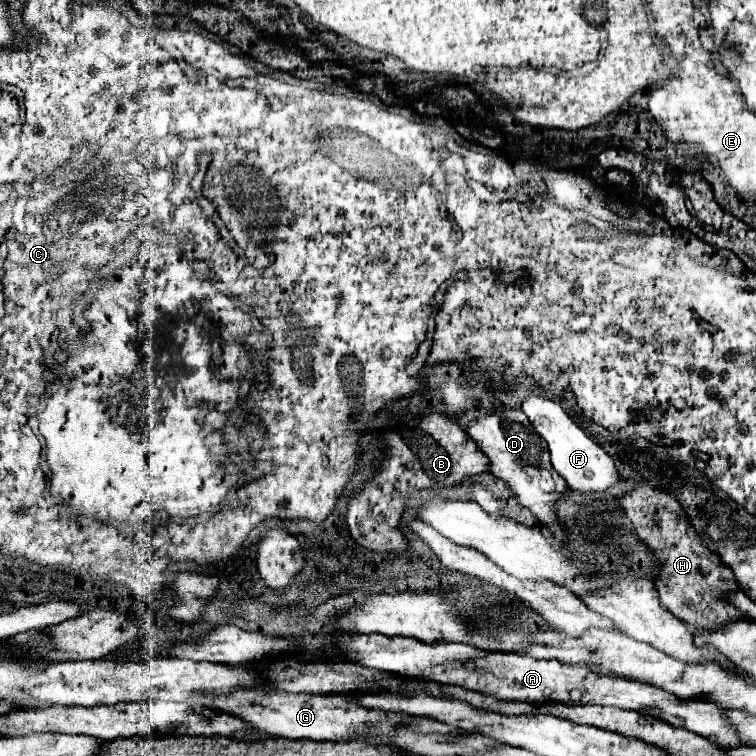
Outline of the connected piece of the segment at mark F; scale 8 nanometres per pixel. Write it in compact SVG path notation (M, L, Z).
M530 395L522 403L522 411L528 415L530 423L536 427L540 437L546 439L552 453L552 465L566 479L570 489L578 493L604 493L620 481L614 459L566 415L560 403L544 399L540 395Z

